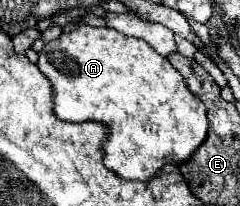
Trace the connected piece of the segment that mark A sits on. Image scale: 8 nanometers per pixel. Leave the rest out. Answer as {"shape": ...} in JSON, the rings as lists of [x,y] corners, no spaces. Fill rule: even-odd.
{"shape":[[[88,24],[78,26],[76,30],[62,34],[58,40],[48,42],[44,46],[44,50],[40,52],[40,60],[38,60],[38,68],[42,70],[42,74],[54,84],[54,114],[64,120],[64,122],[100,122],[108,128],[108,138],[102,144],[104,150],[104,166],[108,166],[108,170],[112,170],[116,176],[124,178],[124,180],[150,180],[152,176],[156,176],[156,172],[164,166],[164,164],[184,164],[192,158],[192,154],[198,150],[198,146],[206,140],[208,134],[208,120],[206,120],[206,108],[200,102],[200,98],[196,98],[186,86],[184,80],[180,78],[180,74],[174,70],[174,66],[160,56],[152,46],[148,46],[144,40],[134,38],[134,36],[124,36],[112,28],[94,28]]]}

